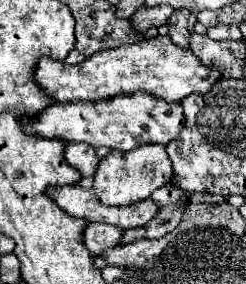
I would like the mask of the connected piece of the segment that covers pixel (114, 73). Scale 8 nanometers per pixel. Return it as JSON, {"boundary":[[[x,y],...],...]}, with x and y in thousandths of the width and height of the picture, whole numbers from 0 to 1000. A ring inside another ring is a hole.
{"boundary":[[[610,130],[577,151],[504,158],[439,180],[398,180],[325,229],[268,229],[260,215],[171,208],[138,250],[154,299],[244,363],[317,363],[317,356],[431,356],[472,335],[528,335],[553,320],[626,327],[691,363],[732,363],[764,335],[829,335],[862,299],[902,271],[894,250],[837,236],[772,180],[740,173],[675,130]]]}

